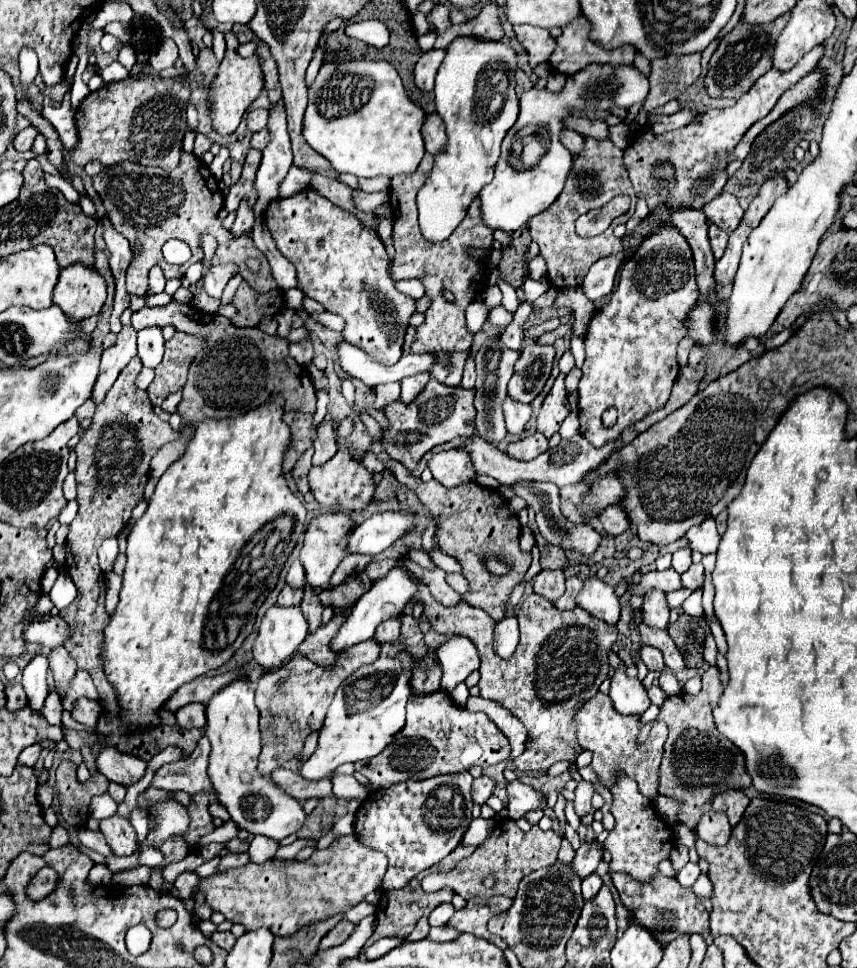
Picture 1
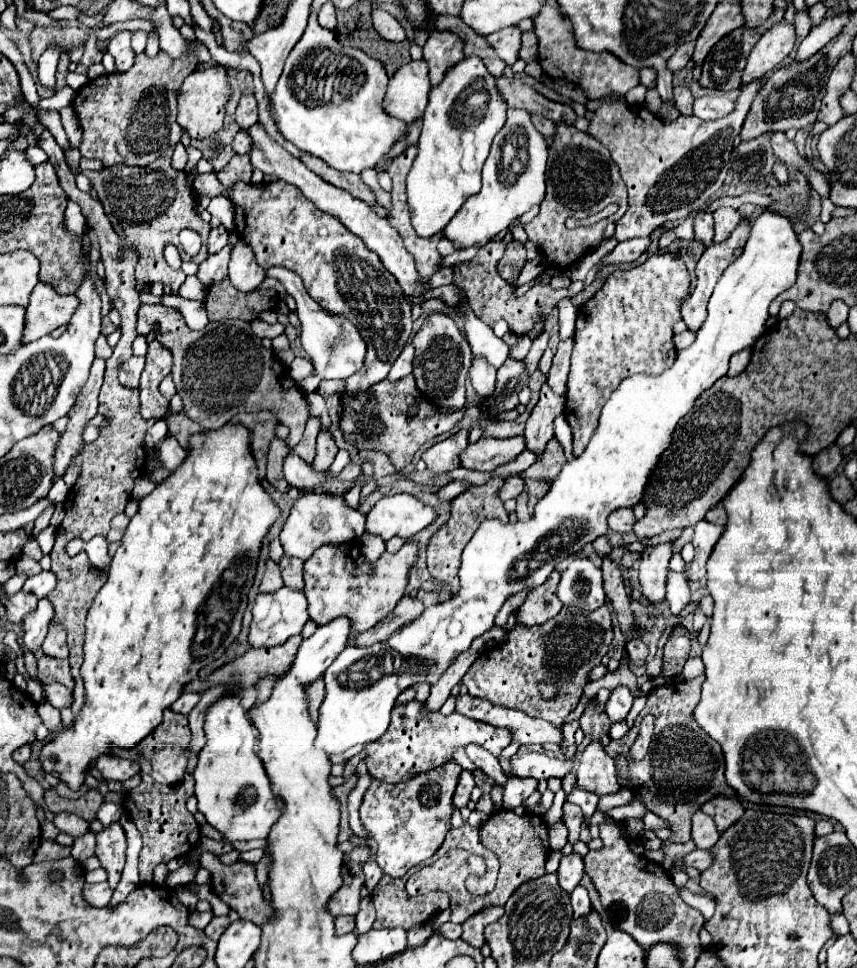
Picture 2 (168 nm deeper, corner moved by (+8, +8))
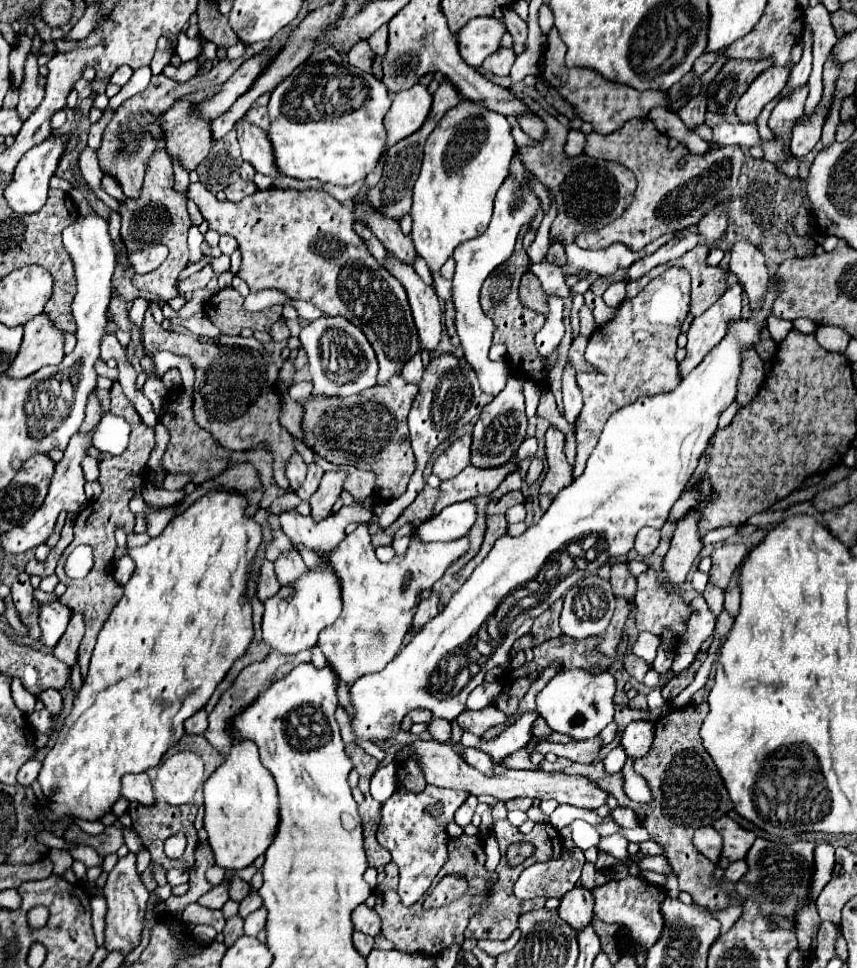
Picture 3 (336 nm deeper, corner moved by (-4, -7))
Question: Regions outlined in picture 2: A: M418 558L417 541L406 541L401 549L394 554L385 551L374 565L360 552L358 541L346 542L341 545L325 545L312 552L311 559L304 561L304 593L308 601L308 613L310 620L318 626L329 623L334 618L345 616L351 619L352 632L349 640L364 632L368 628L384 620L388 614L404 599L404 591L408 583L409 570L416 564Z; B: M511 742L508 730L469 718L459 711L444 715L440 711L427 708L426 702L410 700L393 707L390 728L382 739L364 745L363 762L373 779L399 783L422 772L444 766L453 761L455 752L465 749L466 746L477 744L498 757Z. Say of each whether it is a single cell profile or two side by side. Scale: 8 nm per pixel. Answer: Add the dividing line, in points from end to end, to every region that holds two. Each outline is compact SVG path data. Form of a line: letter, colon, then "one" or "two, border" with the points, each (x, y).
A: one
B: one

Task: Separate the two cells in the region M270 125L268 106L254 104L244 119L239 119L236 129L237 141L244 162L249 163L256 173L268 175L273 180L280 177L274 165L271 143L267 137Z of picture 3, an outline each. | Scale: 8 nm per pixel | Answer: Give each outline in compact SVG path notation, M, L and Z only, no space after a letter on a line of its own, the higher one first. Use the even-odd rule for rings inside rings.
M257 103L254 104L254 106L247 111L245 118L248 119L249 123L253 124L253 126L260 127L260 129L267 132L270 125L268 106L261 107L258 106Z
M239 119L234 128L236 129L237 141L244 162L249 163L256 173L268 175L273 180L280 177L274 165L271 143L267 132L260 127L253 126L248 119Z

